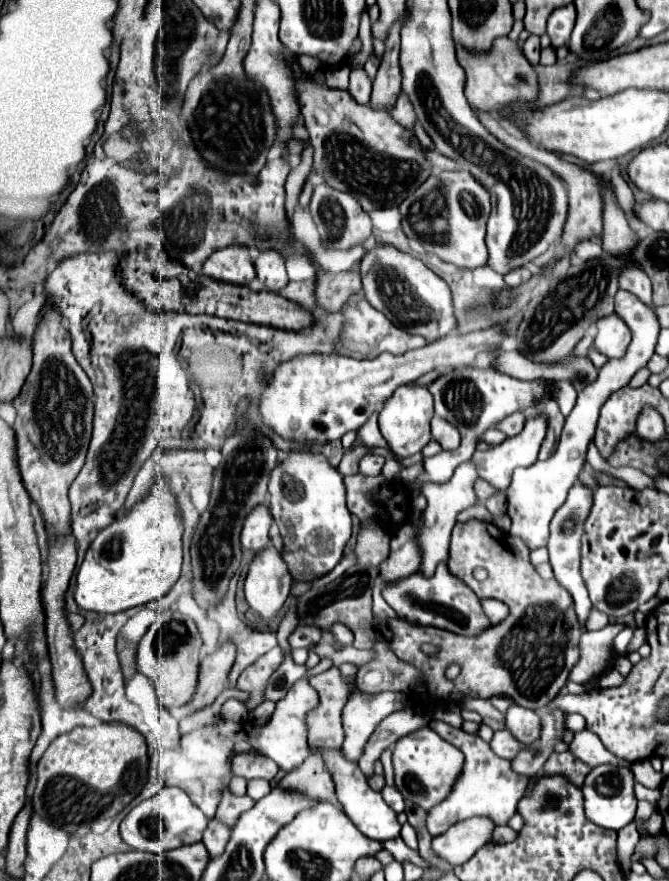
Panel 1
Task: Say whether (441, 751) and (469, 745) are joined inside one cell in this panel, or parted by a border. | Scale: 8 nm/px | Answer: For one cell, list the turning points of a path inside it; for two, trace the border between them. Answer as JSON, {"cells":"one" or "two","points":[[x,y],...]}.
{"cells":"two","points":[[428,727],[437,732],[443,740],[461,750],[462,755],[465,757],[464,768],[453,789]]}

